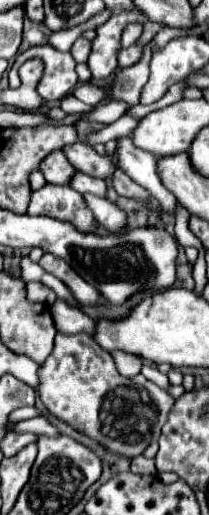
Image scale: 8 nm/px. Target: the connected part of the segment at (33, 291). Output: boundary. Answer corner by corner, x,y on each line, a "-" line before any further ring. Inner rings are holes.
26,282
26,296
32,302
46,302
48,306
52,306
56,302
56,294
40,282

